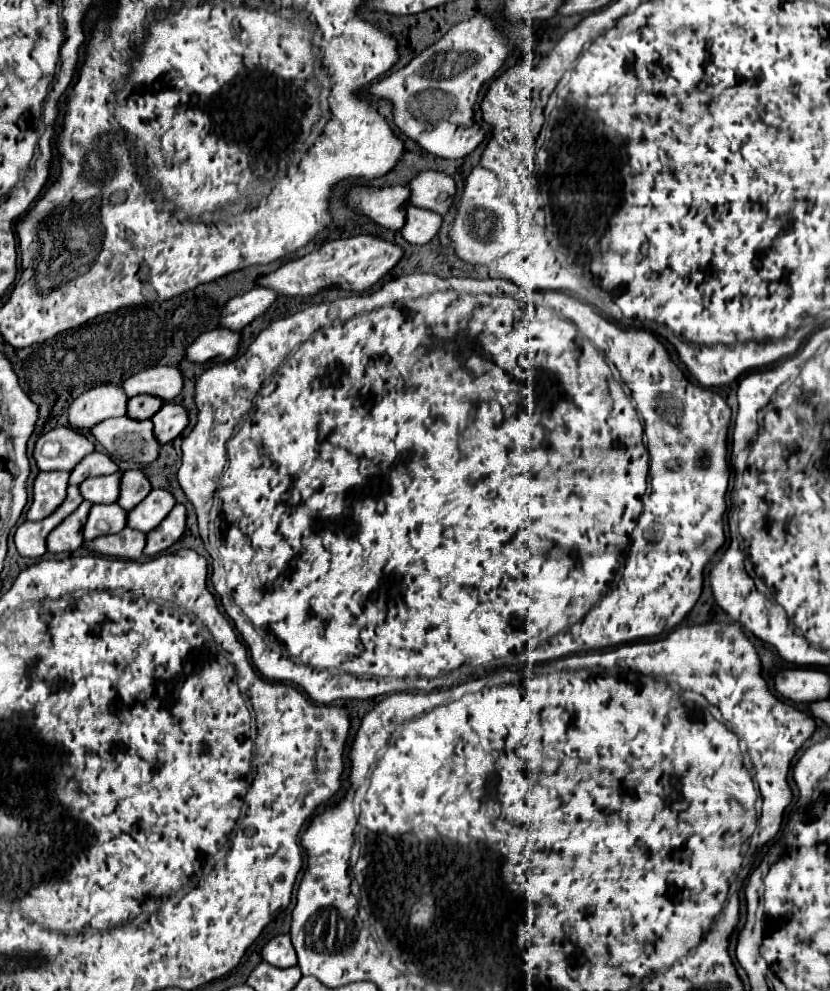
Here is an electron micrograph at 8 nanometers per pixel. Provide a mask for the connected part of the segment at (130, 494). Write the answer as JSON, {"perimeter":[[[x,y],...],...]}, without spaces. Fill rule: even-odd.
{"perimeter":[[[140,469],[124,471],[124,473],[122,473],[122,487],[120,487],[120,499],[118,499],[118,503],[120,503],[126,511],[130,511],[130,509],[134,509],[150,491],[152,491],[152,485],[150,485],[148,477],[146,477]]]}

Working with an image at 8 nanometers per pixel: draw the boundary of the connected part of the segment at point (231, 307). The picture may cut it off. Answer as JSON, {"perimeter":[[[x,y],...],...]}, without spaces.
{"perimeter":[[[256,287],[244,295],[230,299],[220,315],[220,325],[228,329],[242,329],[256,317],[264,315],[268,307],[278,299],[278,293],[268,287]]]}

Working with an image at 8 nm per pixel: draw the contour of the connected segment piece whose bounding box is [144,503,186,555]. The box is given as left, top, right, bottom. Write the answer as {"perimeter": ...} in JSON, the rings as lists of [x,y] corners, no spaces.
{"perimeter":[[[176,503],[170,515],[156,529],[152,529],[152,533],[148,533],[148,543],[146,543],[144,553],[146,555],[162,553],[164,549],[174,545],[182,537],[184,527],[186,527],[186,509],[184,505]]]}

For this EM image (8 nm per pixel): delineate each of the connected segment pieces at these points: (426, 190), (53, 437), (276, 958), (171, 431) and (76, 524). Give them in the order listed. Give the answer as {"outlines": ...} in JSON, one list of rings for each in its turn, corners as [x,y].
{"outlines":[[[[424,171],[410,183],[412,191],[412,205],[430,209],[434,213],[446,215],[452,207],[456,183],[450,175],[438,173],[438,171]]],[[[56,427],[36,441],[34,459],[40,471],[72,471],[92,451],[94,443],[82,431]]],[[[278,935],[278,937],[270,939],[268,945],[262,949],[262,957],[266,963],[280,967],[280,969],[288,969],[298,963],[290,935]]],[[[164,403],[164,407],[152,417],[156,439],[164,445],[174,441],[188,425],[188,411],[178,403]]],[[[84,501],[70,517],[66,517],[50,535],[48,535],[48,551],[50,553],[62,553],[62,551],[76,551],[82,543],[82,531],[84,531],[84,523],[88,519],[88,511],[90,511],[92,503]]]]}

